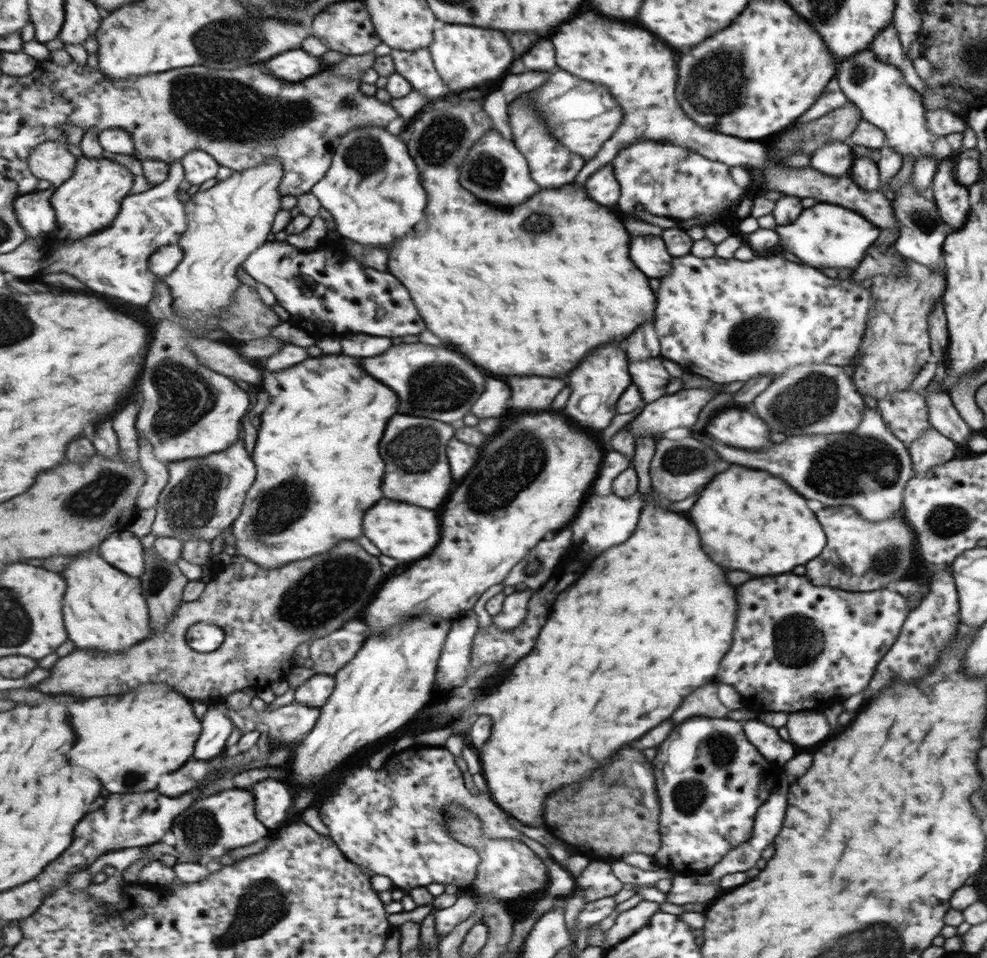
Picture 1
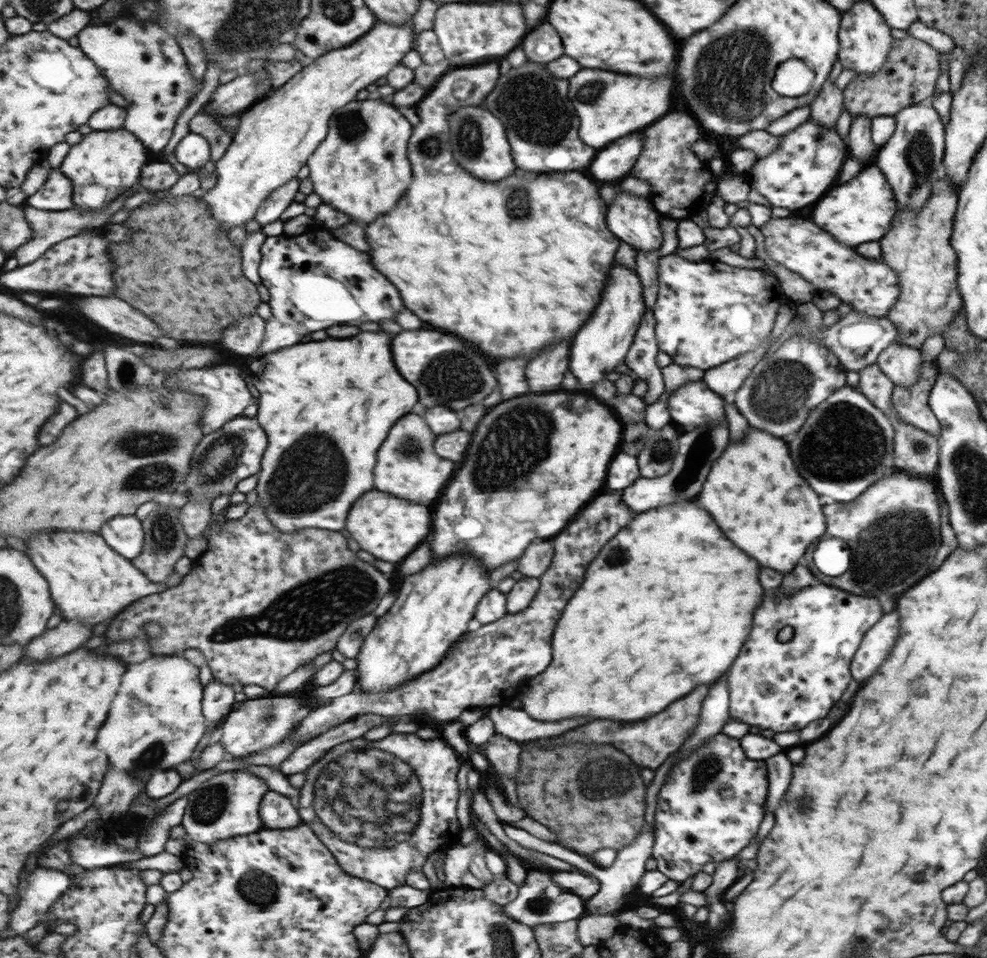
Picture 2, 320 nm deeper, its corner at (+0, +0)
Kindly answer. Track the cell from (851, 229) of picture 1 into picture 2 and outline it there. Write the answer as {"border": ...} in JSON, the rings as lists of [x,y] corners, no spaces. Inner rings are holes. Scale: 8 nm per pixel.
{"border":[[[869,164],[849,182],[839,183],[821,197],[809,219],[828,232],[833,240],[856,248],[859,244],[879,241],[888,232],[896,213],[895,193],[875,164]]]}

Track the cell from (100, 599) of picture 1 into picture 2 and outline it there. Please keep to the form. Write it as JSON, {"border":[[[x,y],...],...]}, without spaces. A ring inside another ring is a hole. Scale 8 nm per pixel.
{"border":[[[41,532],[39,540],[29,540],[29,556],[33,564],[43,573],[51,584],[53,601],[63,610],[67,618],[93,618],[83,620],[87,624],[99,624],[107,618],[119,614],[129,605],[147,596],[166,592],[168,586],[152,581],[132,560],[113,550],[112,545],[99,534],[81,532]]]}

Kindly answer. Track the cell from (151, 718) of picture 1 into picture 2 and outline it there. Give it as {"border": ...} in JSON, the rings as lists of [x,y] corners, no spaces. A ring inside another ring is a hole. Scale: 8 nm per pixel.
{"border":[[[181,654],[153,656],[129,666],[125,684],[121,684],[121,692],[113,702],[113,712],[97,738],[97,748],[105,750],[117,768],[133,770],[145,782],[155,770],[169,770],[187,762],[207,730],[204,687],[200,668]]]}

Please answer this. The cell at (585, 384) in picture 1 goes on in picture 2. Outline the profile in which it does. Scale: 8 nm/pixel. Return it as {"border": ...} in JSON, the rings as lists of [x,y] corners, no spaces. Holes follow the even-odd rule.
{"border":[[[617,264],[613,270],[613,280],[605,292],[605,300],[601,300],[601,308],[597,308],[597,316],[577,332],[571,340],[569,348],[569,372],[575,376],[577,385],[589,390],[608,372],[622,368],[628,348],[635,340],[637,327],[644,316],[643,285],[635,271]]]}

